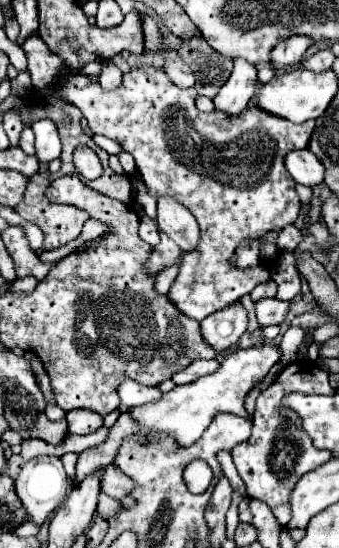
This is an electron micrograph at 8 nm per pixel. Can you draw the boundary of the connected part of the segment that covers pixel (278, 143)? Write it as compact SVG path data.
M37 34L25 40L23 50L29 60L31 82L37 90L53 88L53 84L59 82L59 92L63 100L69 100L69 104L77 106L83 112L91 132L115 140L125 152L135 158L135 166L143 176L143 182L147 184L151 196L173 196L197 218L197 224L201 228L201 240L195 250L183 256L181 272L177 274L167 294L167 298L171 300L171 304L175 304L175 308L179 308L179 312L183 312L187 318L201 322L209 314L229 306L231 302L249 294L257 284L271 278L266 265L264 268L257 266L249 270L237 270L231 268L229 260L241 240L257 239L269 230L281 230L283 226L297 220L301 202L295 192L295 180L291 180L291 174L285 170L285 156L291 150L307 148L315 128L313 120L303 124L291 124L255 106L245 108L239 116L227 116L219 110L199 112L195 106L195 88L177 88L167 78L167 74L155 66L131 68L127 74L123 74L123 82L119 88L105 92L99 82L91 82L81 72L71 72L71 76L67 76L67 72L63 72L63 60L59 60L59 56L55 56Z

